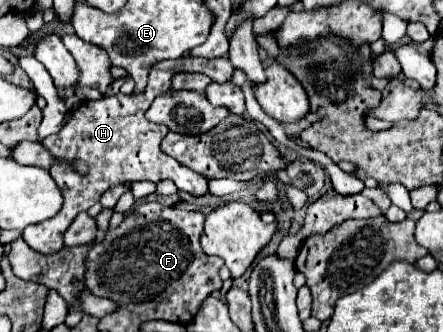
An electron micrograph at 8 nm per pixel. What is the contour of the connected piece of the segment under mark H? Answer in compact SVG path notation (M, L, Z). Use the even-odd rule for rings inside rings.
M154 69L144 93L138 95L116 93L112 97L102 97L98 101L86 101L70 113L68 123L62 127L58 135L50 135L44 139L44 147L50 153L54 153L54 157L64 159L64 163L58 163L50 169L52 179L56 181L56 185L60 185L60 191L64 195L64 205L58 217L52 217L42 225L32 225L22 233L22 239L30 249L34 249L40 255L58 253L64 247L64 233L72 225L76 215L80 211L88 211L94 203L100 201L102 193L120 183L128 181L158 183L162 179L170 179L176 183L180 191L186 191L194 197L202 197L208 193L204 177L198 177L198 173L194 173L192 169L184 169L184 165L162 153L160 141L168 133L166 125L150 123L144 117L152 101L160 95L166 95L172 89L170 81L176 73L178 69ZM72 159L86 161L90 165L90 173L86 177L78 177L74 169L70 169Z

